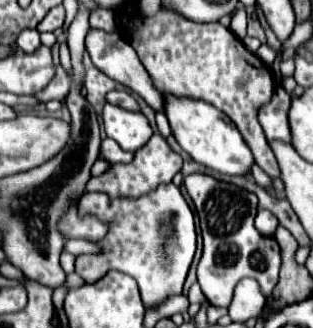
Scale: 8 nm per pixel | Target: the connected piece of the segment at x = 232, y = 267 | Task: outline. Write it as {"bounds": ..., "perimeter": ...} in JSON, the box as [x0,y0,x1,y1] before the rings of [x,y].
{"bounds":[185,174,281,308],"perimeter":[[[205,174],[185,176],[185,188],[201,222],[203,256],[197,266],[197,278],[207,300],[213,306],[227,308],[233,298],[233,288],[241,278],[255,278],[263,294],[269,296],[279,280],[281,252],[273,236],[261,236],[253,226],[253,218],[257,214],[257,196]]]}

